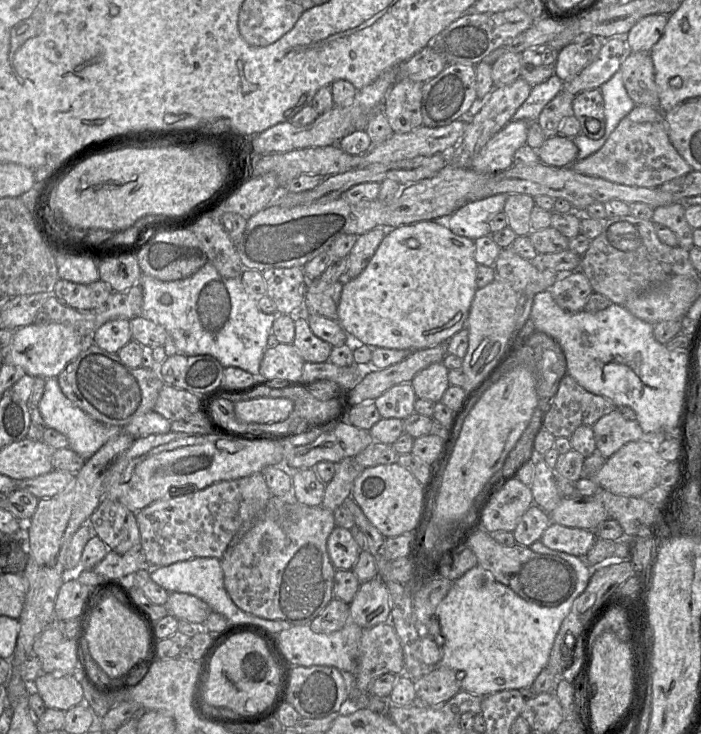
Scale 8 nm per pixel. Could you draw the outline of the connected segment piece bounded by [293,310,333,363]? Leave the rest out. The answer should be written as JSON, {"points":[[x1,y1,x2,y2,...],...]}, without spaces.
{"points":[[304,310,294,314,295,337,293,345,305,362,323,363,329,361,331,344,317,337,307,321]]}

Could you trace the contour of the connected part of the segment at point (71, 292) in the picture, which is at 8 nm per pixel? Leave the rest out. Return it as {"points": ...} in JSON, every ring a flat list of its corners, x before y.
{"points":[[60,278,53,295,69,307,93,310,103,306,111,292,111,288,100,279,90,284,79,284]]}

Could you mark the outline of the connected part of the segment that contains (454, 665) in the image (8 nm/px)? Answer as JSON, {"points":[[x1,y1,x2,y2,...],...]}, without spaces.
{"points":[[477,565,453,582,448,594,436,607,435,617,444,638,442,658,438,664,427,668,448,668,455,671,461,690,477,696,531,688,540,672,547,667,560,626,570,613,572,605,572,600,556,606,530,603,495,580,491,572]]}

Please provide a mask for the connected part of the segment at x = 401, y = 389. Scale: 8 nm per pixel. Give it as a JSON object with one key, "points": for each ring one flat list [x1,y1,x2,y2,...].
{"points":[[401,383,387,390,374,403,382,418,405,419,415,412,416,399,411,384]]}

